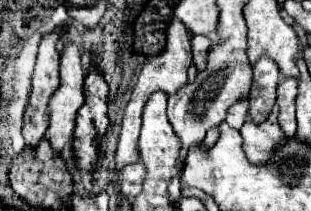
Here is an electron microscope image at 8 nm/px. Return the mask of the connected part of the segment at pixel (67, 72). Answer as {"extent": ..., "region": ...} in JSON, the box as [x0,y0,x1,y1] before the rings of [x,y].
{"extent":[48,45,84,153],"region":[[[68,45],[60,57],[60,87],[50,99],[50,127],[48,139],[56,153],[62,153],[72,141],[76,111],[84,103],[84,71],[80,65],[80,51]]]}

